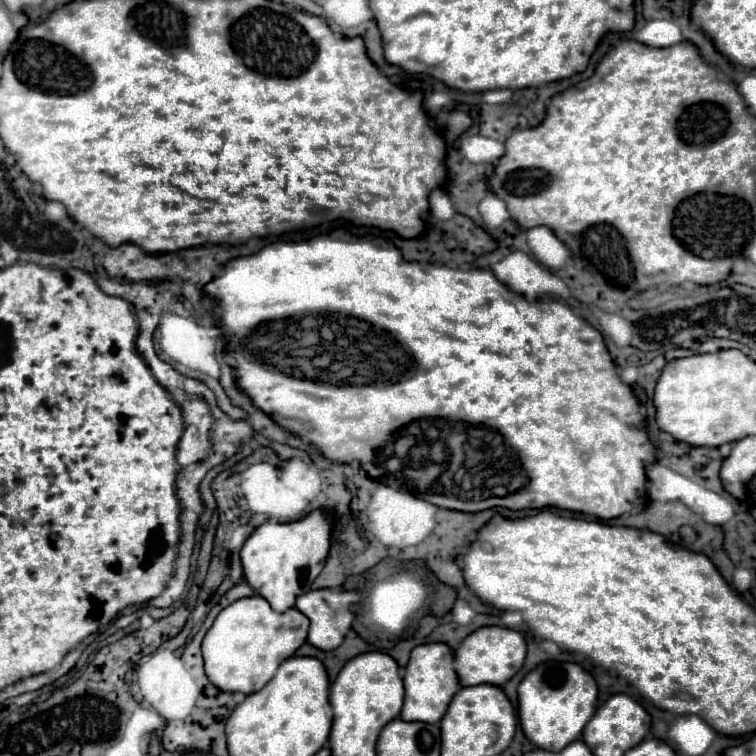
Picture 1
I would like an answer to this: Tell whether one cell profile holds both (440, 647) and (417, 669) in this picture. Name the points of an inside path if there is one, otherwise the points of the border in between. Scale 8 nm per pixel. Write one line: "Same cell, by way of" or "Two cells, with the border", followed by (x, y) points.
Same cell, by way of (421, 661), (413, 665)

